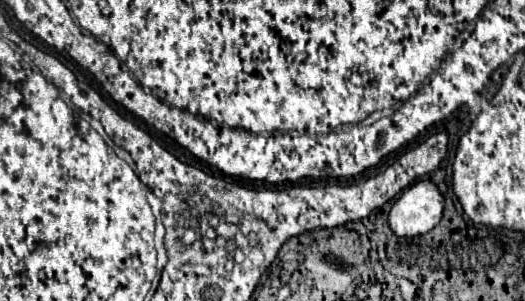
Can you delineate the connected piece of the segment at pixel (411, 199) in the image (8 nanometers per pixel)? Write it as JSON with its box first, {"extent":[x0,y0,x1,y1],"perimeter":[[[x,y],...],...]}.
{"extent":[388,180,444,236],"perimeter":[[[420,180],[406,188],[394,202],[388,224],[398,236],[418,236],[430,232],[444,212],[444,196],[432,180]]]}

